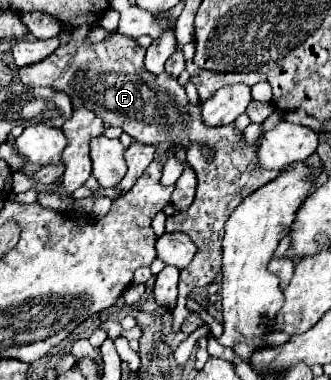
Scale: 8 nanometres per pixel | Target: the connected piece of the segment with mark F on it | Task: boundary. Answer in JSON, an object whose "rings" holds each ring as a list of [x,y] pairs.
{"rings":[[[73,28],[71,40],[57,48],[51,56],[29,68],[17,68],[17,74],[27,86],[51,86],[65,92],[73,108],[89,108],[103,118],[105,126],[119,126],[133,140],[143,144],[169,142],[183,146],[187,152],[187,164],[195,170],[199,186],[193,204],[185,212],[177,212],[167,218],[167,232],[185,232],[199,248],[193,262],[179,276],[179,300],[173,314],[173,332],[179,332],[189,310],[185,308],[187,294],[193,288],[209,286],[221,272],[221,240],[225,234],[225,222],[231,212],[263,184],[275,180],[279,170],[265,170],[257,164],[257,146],[243,142],[243,132],[233,124],[221,128],[209,128],[201,120],[201,102],[187,102],[185,88],[177,78],[167,72],[153,76],[145,70],[145,48],[135,38],[113,34],[107,42],[89,42],[87,36],[93,28]]]}

